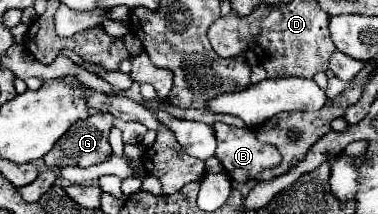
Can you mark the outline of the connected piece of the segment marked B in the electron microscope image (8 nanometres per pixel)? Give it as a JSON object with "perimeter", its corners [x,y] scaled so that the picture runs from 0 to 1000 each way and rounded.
{"perimeter":[[[569,570],[563,598],[579,664],[569,729],[585,748],[595,804],[611,813],[611,841],[669,841],[696,785],[717,785],[743,757],[733,692],[685,664],[669,607],[632,607],[590,570]]]}

